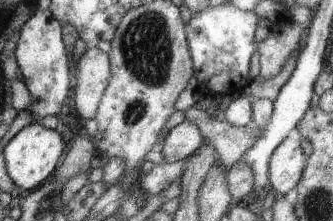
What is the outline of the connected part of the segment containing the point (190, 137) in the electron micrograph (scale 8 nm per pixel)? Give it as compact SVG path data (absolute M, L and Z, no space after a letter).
M183 120L171 128L165 135L160 150L162 163L185 160L185 158L194 154L196 149L204 142L198 126L194 126L188 120Z

